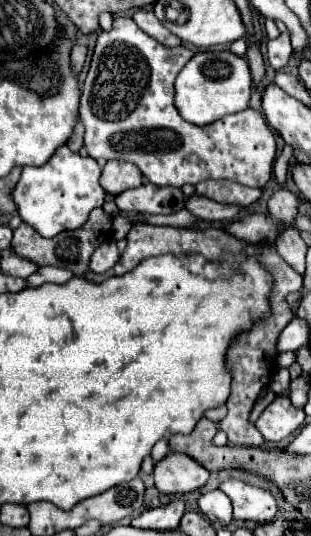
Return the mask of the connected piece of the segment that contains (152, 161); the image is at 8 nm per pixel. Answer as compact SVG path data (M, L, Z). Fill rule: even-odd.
M115 16L109 32L99 32L91 58L91 68L81 94L79 116L85 126L85 148L91 158L123 160L139 166L141 174L155 186L199 184L203 180L231 180L249 188L263 188L271 178L271 164L275 158L275 140L265 118L247 108L239 114L225 116L207 126L185 122L173 106L173 82L179 70L191 60L191 50L185 46L167 48L155 38L147 36L129 16Z

